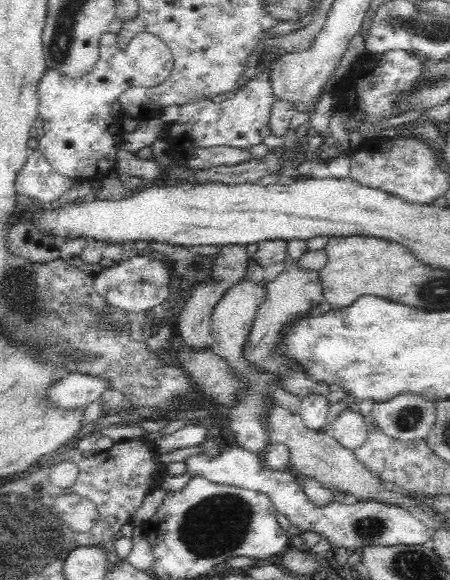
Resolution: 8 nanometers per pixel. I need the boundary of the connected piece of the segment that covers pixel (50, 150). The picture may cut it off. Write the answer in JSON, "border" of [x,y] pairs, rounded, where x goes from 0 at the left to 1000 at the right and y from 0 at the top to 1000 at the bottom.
{"border":[[[244,53],[220,67],[220,102],[207,112],[207,121],[176,134],[140,131],[116,116],[102,116],[96,133],[82,150],[84,197],[96,205],[98,233],[87,241],[84,259],[104,272],[113,288],[140,302],[151,302],[164,312],[207,314],[220,302],[253,291],[256,264],[260,264],[262,236],[269,226],[262,221],[264,193],[258,186],[258,171],[289,150],[344,150],[371,138],[387,116],[387,98],[376,79],[338,57],[304,57],[282,84],[264,84],[262,62]]]}

